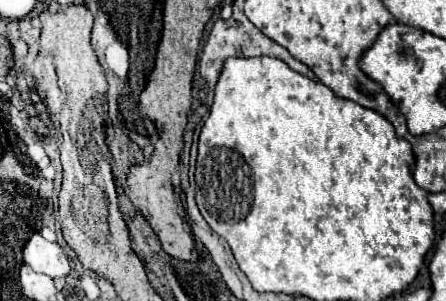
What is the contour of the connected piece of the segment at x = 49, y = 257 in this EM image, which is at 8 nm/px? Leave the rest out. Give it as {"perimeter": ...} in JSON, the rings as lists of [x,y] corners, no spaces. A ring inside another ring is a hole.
{"perimeter":[[[35,232],[31,240],[25,244],[23,260],[35,272],[47,274],[53,280],[61,280],[71,272],[71,266],[63,248],[57,242],[47,242],[39,232]]]}

